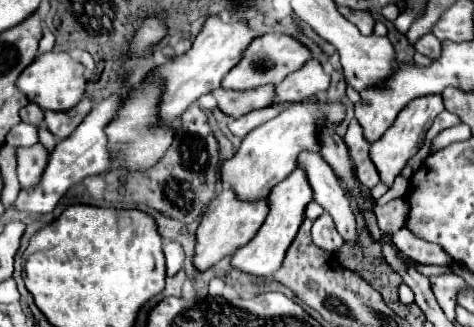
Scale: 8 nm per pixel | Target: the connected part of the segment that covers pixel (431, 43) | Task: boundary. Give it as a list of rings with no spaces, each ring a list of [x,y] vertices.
[[[424,34],[418,44],[416,44],[416,50],[424,56],[428,56],[430,60],[438,60],[442,56],[442,44],[438,42],[438,38],[434,38],[432,34]]]

